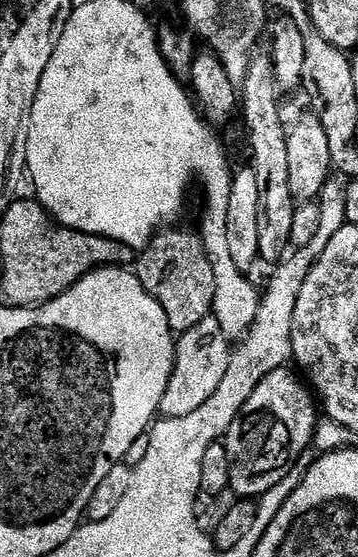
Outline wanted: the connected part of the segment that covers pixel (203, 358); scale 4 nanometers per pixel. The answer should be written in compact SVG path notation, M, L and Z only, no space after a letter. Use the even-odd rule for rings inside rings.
M210 314L199 326L180 333L173 353L173 373L163 394L160 415L165 418L183 418L199 410L219 390L223 374L227 374L231 342L223 334L216 318Z

